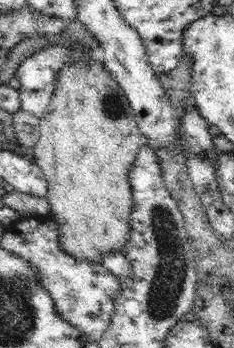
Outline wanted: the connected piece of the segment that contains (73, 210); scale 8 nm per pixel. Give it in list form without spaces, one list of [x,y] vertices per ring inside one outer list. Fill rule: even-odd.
[[[66,42],[70,59],[56,75],[55,91],[48,109],[40,119],[40,139],[34,147],[35,163],[47,178],[50,217],[61,229],[60,245],[75,258],[89,262],[101,261],[106,251],[122,251],[129,241],[129,218],[133,209],[129,171],[144,138],[138,129],[130,102],[103,62],[94,60],[87,46]]]

